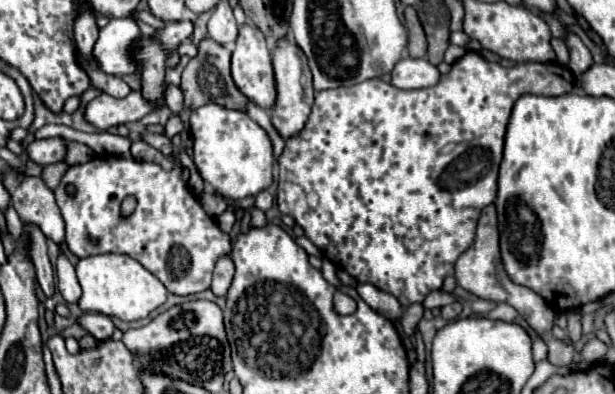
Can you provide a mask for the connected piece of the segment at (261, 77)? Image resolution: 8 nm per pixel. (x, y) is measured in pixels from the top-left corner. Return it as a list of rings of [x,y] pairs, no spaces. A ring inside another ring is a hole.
[[[244,24],[240,28],[238,40],[236,40],[236,50],[232,52],[232,78],[236,88],[256,106],[260,108],[272,108],[276,102],[276,82],[274,82],[274,70],[272,70],[272,58],[266,46],[264,34],[252,26]]]

